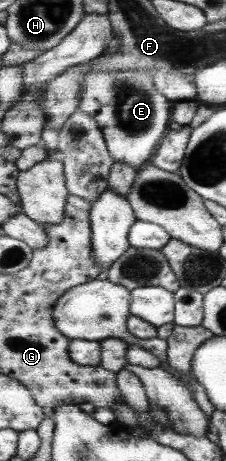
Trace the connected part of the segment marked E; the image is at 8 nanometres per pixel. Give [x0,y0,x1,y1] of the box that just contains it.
[79,69,170,169]

